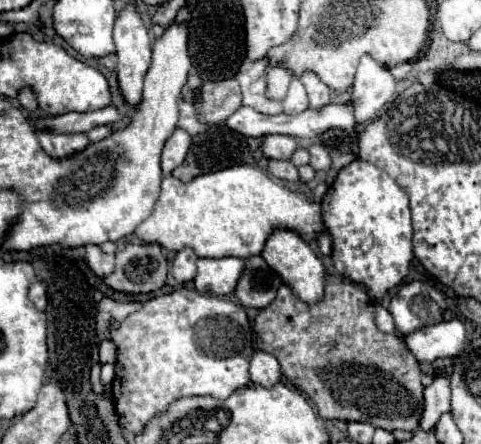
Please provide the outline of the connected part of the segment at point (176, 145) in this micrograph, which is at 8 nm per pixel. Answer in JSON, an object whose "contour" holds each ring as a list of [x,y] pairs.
{"contour":[[[176,127],[176,131],[166,139],[166,145],[162,151],[162,173],[164,175],[170,175],[172,169],[176,169],[184,161],[190,143],[192,143],[192,137],[188,135],[188,131]]]}

